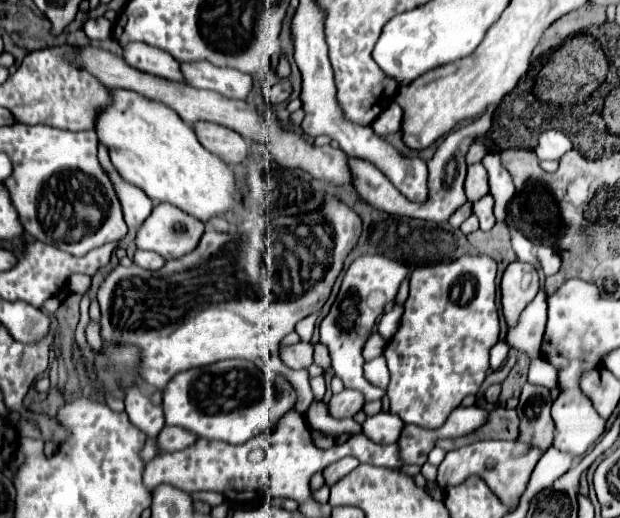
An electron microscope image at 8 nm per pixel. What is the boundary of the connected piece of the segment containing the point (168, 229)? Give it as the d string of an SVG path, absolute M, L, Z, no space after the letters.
M160 203L144 221L136 235L138 249L154 251L164 257L182 257L190 253L204 233L204 223L186 215L174 205Z

